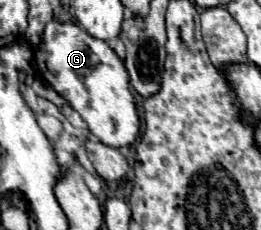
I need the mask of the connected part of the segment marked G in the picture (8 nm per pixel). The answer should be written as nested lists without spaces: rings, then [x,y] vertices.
[[[50,21],[44,27],[42,43],[34,49],[34,65],[40,77],[72,105],[88,125],[88,131],[104,145],[122,147],[136,141],[140,119],[130,91],[128,71],[106,41],[94,39],[76,23]]]

